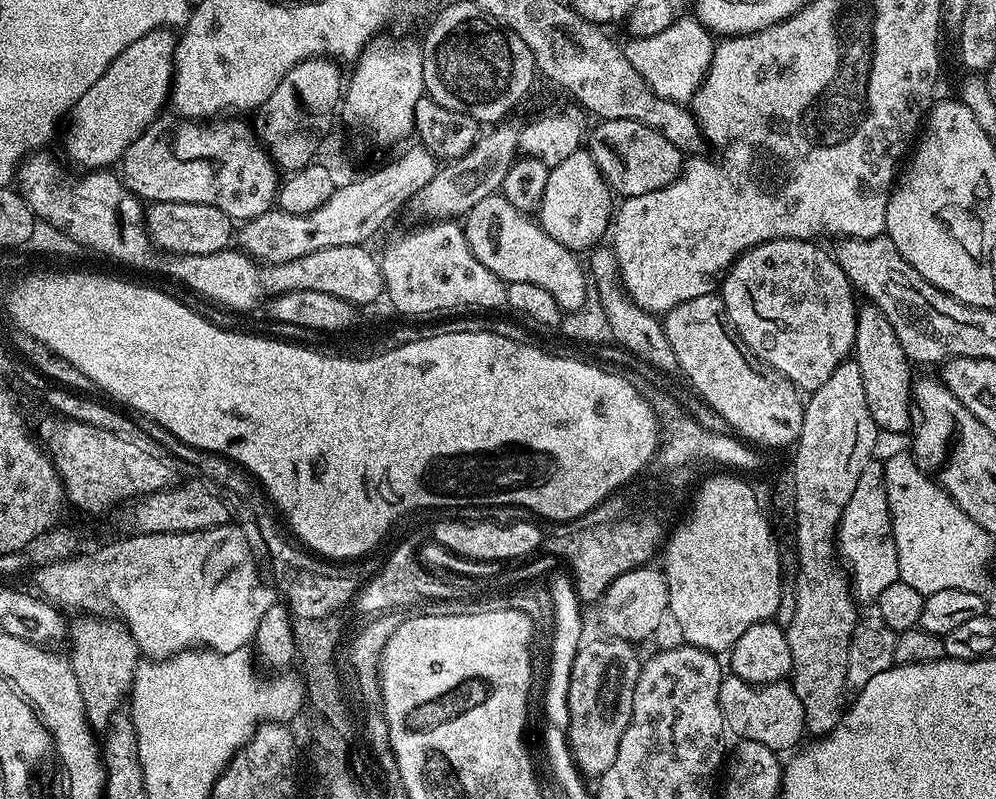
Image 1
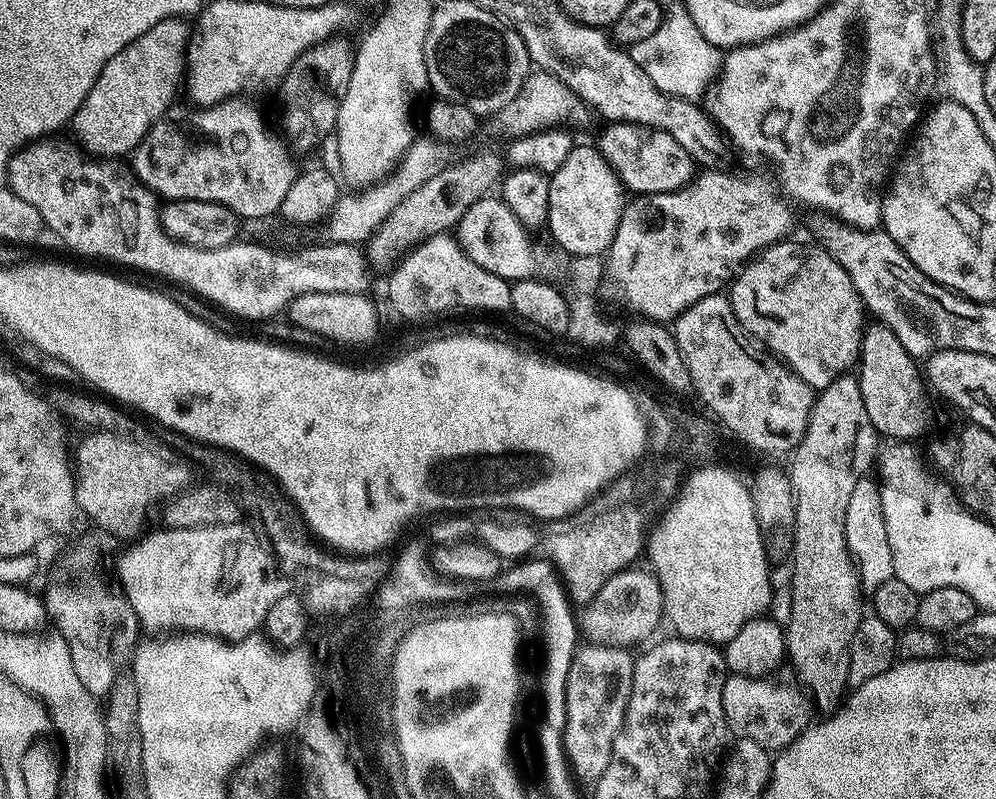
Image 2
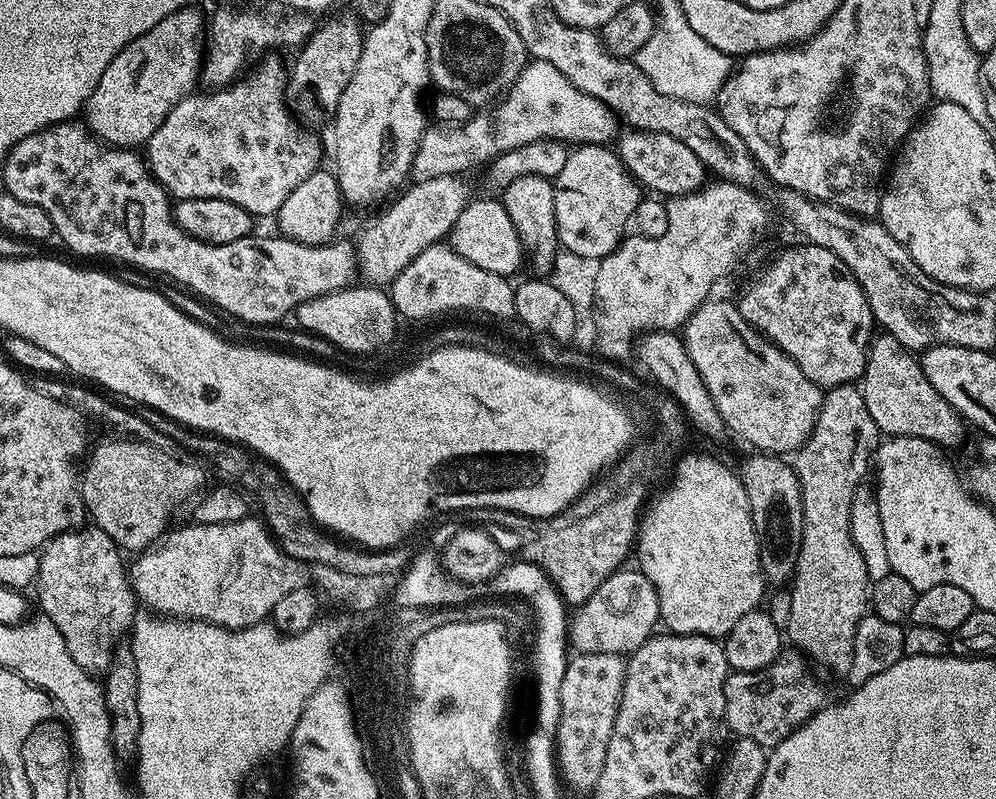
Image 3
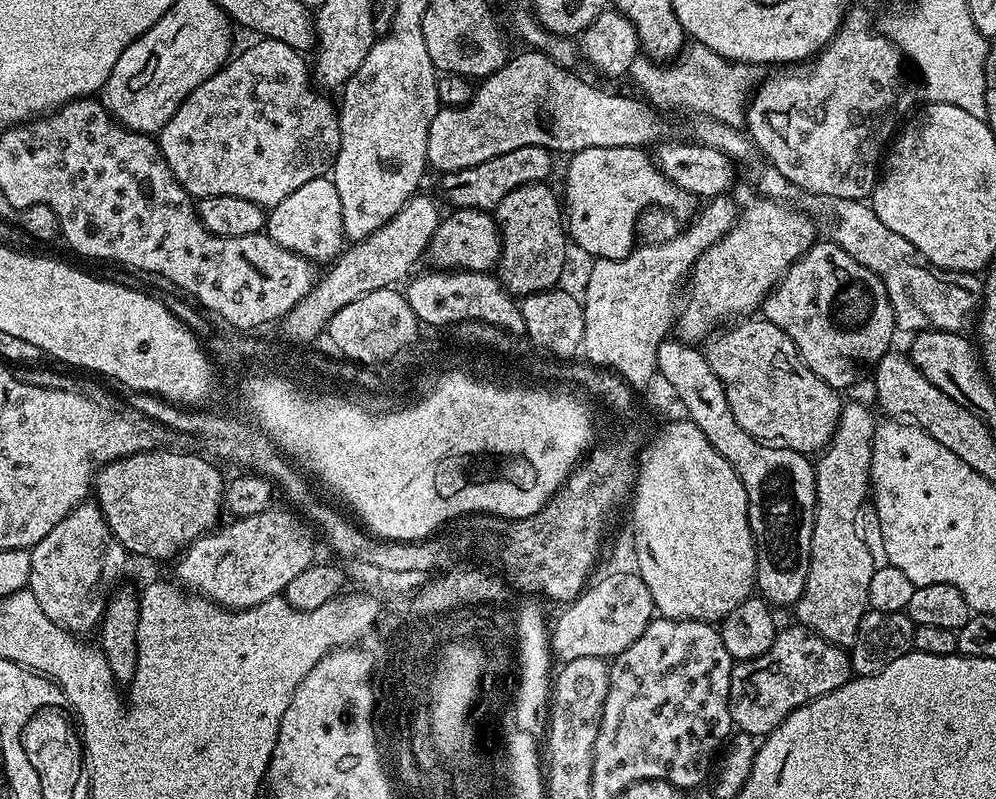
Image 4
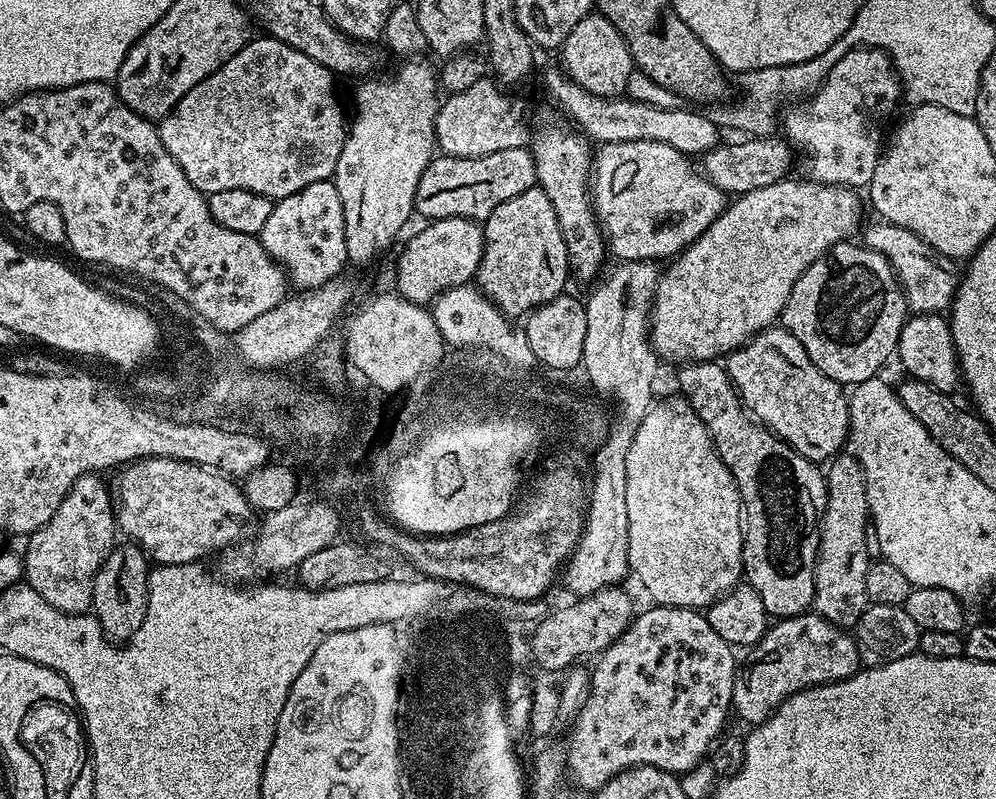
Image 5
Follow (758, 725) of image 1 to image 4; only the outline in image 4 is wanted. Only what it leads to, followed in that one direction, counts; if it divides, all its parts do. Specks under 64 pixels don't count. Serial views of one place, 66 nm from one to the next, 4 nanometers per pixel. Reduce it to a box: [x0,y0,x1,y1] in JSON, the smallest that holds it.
[728,626,853,738]

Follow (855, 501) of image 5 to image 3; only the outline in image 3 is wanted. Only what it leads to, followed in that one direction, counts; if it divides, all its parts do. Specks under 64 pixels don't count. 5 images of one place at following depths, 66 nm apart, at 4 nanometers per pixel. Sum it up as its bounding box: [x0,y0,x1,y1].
[786,383,881,678]

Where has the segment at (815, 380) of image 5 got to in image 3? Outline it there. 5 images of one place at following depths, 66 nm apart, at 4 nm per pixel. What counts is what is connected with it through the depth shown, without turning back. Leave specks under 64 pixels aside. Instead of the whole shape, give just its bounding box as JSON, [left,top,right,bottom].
[682,298,824,454]

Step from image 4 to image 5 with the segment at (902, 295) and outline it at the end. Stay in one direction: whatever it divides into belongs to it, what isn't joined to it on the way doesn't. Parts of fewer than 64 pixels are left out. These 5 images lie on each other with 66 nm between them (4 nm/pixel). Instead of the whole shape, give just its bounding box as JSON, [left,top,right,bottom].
[863,223,957,314]

